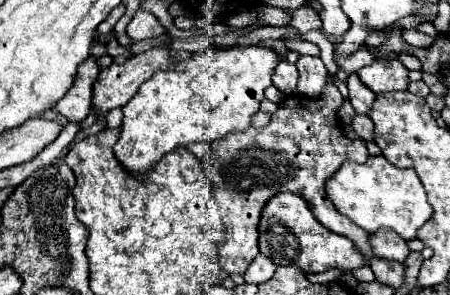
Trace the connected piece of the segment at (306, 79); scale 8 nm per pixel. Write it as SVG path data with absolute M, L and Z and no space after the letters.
M300 56L296 62L296 68L300 72L298 78L298 92L308 98L320 98L322 90L328 82L328 70L316 56Z

